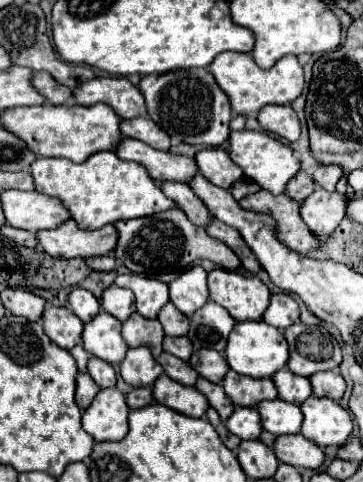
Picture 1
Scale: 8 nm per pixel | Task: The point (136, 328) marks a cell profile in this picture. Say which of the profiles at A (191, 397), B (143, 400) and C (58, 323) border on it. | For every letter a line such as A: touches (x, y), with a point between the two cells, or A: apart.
A: apart
B: apart
C: apart

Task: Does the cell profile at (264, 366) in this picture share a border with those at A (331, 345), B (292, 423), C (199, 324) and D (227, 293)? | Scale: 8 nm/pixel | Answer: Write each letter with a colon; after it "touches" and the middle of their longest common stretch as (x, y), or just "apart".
A: touches (287, 349)
B: apart
C: touches (227, 337)
D: touches (249, 320)

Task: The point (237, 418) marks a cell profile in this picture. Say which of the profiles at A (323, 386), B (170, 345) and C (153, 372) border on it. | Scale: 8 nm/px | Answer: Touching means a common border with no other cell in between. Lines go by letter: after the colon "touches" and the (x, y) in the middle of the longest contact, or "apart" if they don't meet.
A: apart
B: apart
C: apart

